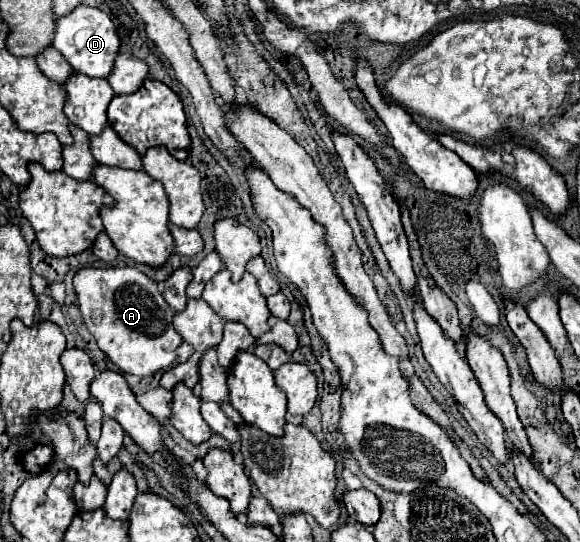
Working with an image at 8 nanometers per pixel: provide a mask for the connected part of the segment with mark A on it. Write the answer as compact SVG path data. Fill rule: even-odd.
M82 268L74 276L78 306L98 348L126 374L150 376L166 370L176 360L176 348L182 336L174 332L174 308L164 300L160 286L144 276L138 268Z

